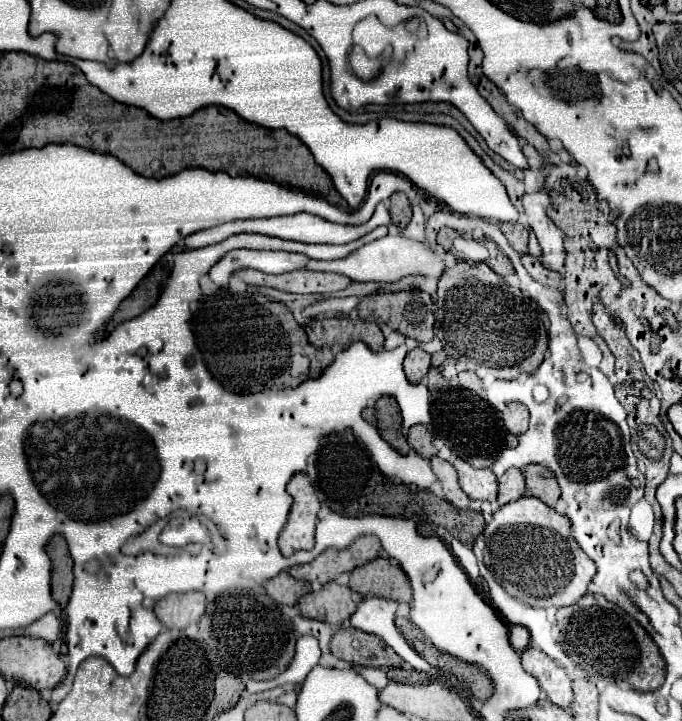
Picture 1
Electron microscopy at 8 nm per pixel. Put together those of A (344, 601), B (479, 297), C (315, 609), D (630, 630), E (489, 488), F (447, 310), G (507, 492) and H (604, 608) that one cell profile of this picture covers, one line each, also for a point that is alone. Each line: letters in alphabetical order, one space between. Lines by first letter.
A C
B F
D H
E
G

